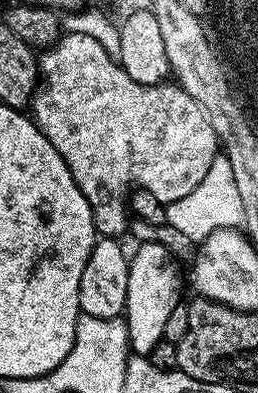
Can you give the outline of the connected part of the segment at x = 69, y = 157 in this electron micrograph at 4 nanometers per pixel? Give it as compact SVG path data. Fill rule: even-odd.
M67 31L60 34L59 38L38 56L38 86L33 98L30 100L29 111L34 118L35 124L45 133L49 145L53 145L53 149L57 149L57 153L61 153L63 163L69 165L69 173L71 174L71 179L77 181L77 189L81 189L81 193L85 193L85 201L89 201L91 212L93 213L96 232L103 237L119 237L122 236L122 231L124 234L128 230L129 211L124 204L122 207L119 203L111 203L111 195L113 198L119 199L124 194L124 198L134 185L136 188L153 193L153 197L157 197L157 201L161 201L165 205L188 196L193 189L197 188L197 185L201 183L202 178L209 171L210 163L217 154L217 140L213 129L210 127L210 121L207 120L206 113L203 112L197 101L189 93L183 91L180 86L171 81L162 81L149 85L139 84L132 77L129 77L125 68L116 62L112 52L110 55L97 40L98 38L95 35Z

